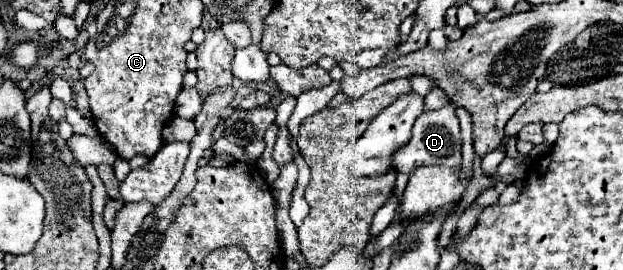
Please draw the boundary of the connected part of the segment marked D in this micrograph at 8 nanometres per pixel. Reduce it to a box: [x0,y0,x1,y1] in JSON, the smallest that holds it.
[394,104,462,174]

